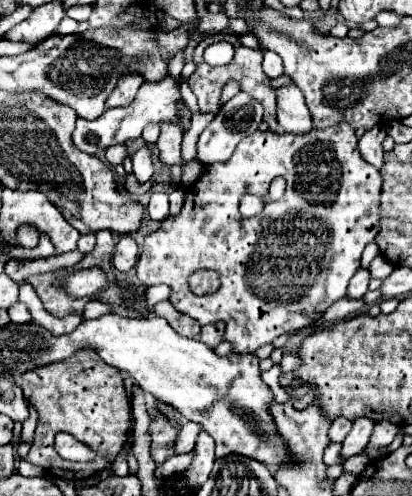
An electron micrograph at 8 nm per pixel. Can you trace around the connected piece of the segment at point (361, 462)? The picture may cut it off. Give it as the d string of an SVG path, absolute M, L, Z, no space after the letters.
M360 453L360 455L354 455L354 457L346 459L346 469L344 469L344 471L350 471L350 473L354 473L354 475L360 475L360 473L366 469L368 463L370 463L368 455Z

